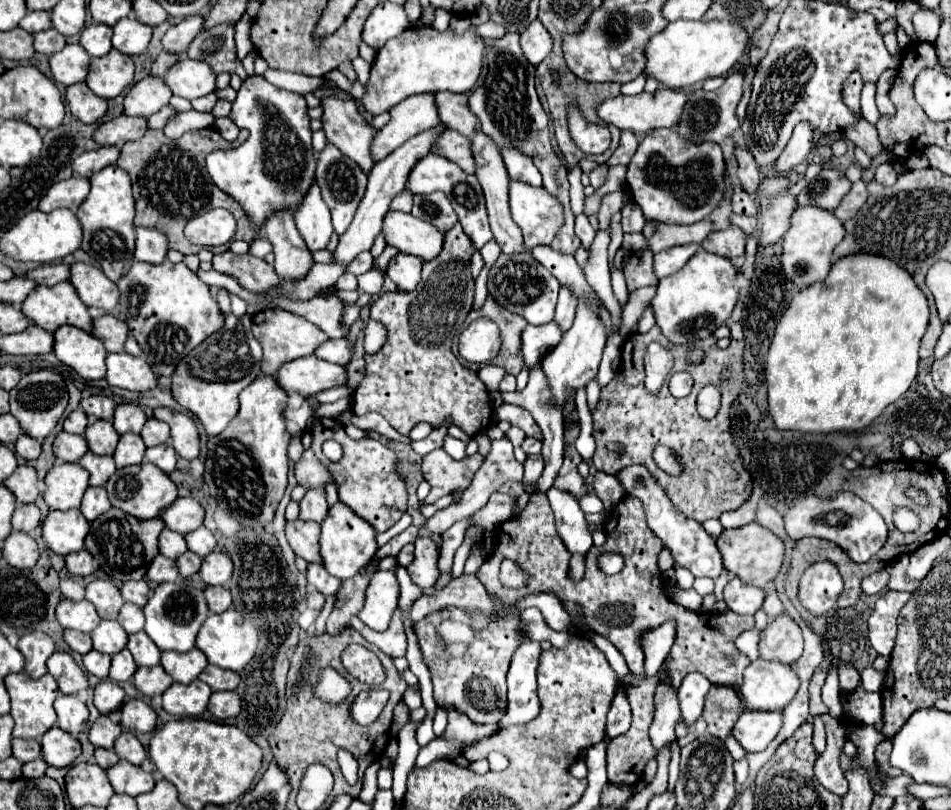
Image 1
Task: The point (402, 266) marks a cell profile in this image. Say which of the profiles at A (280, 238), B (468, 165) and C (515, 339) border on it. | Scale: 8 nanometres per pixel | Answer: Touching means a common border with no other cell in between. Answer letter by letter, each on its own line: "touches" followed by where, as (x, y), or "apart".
A: apart
B: apart
C: apart

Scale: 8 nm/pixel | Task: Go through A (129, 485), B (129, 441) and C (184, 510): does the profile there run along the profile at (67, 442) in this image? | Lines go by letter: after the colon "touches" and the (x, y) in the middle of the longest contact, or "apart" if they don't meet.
A: apart
B: apart
C: apart

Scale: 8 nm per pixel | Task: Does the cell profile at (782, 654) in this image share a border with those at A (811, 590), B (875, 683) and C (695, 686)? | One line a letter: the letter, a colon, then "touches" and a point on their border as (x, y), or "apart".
A: apart
B: apart
C: apart

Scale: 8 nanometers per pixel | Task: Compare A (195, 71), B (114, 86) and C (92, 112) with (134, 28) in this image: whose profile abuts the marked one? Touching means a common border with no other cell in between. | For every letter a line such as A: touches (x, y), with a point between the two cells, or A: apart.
A: apart
B: touches (122, 51)
C: apart

